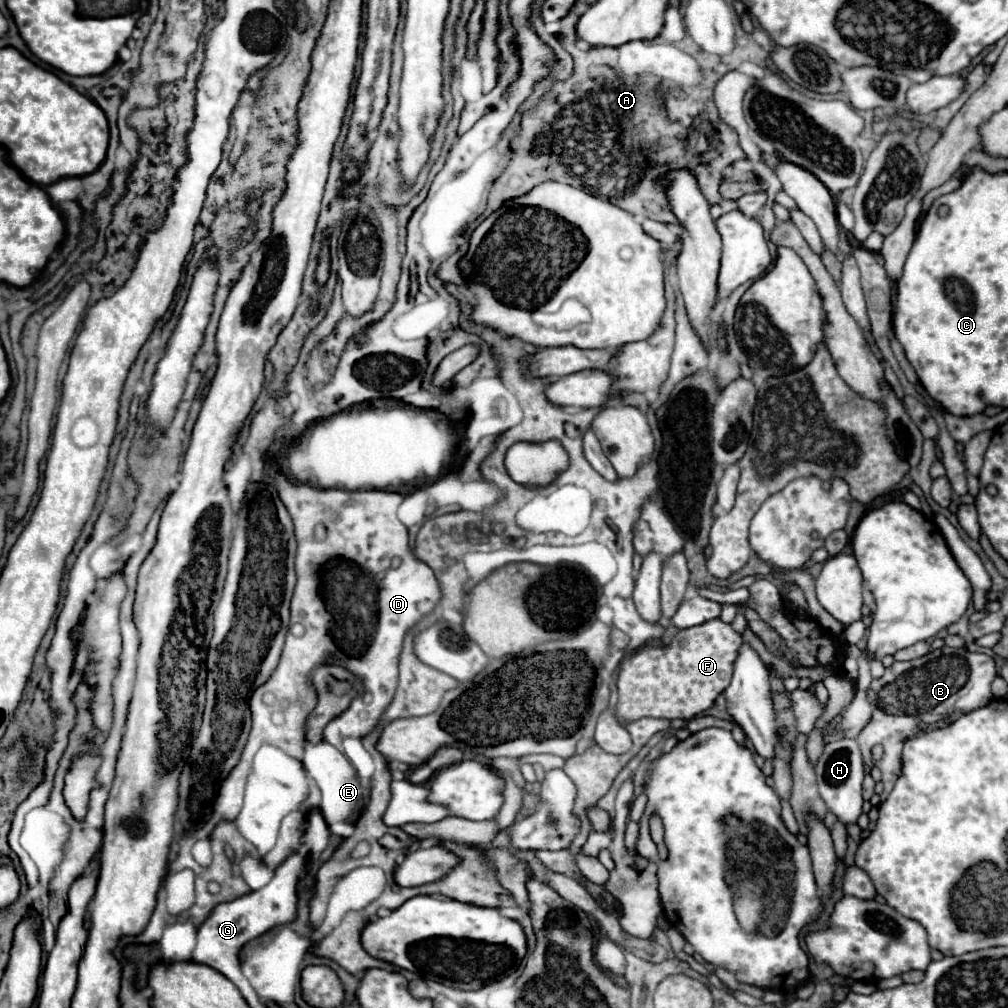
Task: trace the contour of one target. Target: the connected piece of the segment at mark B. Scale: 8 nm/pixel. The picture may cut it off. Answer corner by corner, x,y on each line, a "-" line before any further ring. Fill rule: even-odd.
933,649
927,655
913,661
895,661
885,669
883,677
873,679
867,689
867,701
873,709
869,723
857,735
857,743
863,753
863,761
873,767
877,765
883,773
883,793
881,801
891,793
897,777
901,775
901,749
905,739
919,731
925,731
931,723
939,721
939,715
949,715
953,711
969,713
973,709
985,707
991,695
991,681
997,677
995,659
985,653
971,653
967,649
-
883,745
885,755
881,761
873,761
871,747

